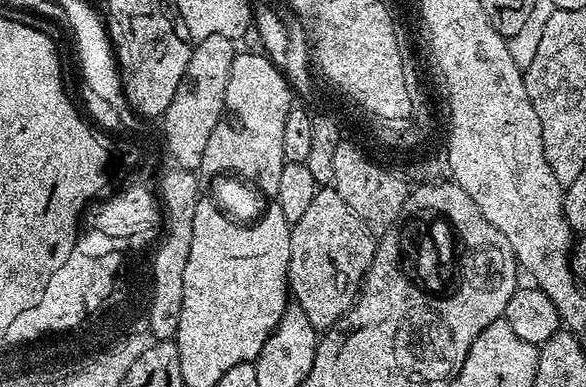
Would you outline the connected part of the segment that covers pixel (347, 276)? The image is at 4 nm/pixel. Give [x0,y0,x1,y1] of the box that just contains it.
[288,185,377,333]

